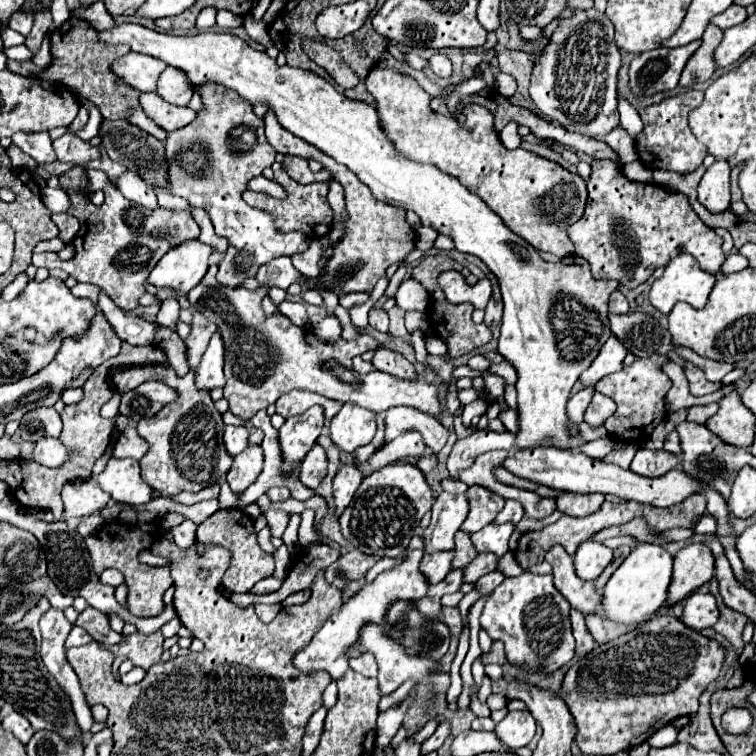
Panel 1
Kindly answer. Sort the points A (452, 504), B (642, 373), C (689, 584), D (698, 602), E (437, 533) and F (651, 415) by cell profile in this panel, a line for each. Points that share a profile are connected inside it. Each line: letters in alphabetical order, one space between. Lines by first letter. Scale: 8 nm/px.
A E
B F
C
D

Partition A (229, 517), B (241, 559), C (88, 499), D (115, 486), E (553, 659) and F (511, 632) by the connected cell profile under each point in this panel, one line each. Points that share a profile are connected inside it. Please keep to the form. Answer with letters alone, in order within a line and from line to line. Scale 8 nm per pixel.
A B
C
D
E F

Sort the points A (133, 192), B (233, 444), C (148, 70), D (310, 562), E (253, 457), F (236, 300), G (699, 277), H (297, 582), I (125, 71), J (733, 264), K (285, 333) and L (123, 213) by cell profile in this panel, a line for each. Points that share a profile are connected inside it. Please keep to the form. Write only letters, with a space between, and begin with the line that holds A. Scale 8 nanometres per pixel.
A
B
C I
D H
E
F K
G
J
L

